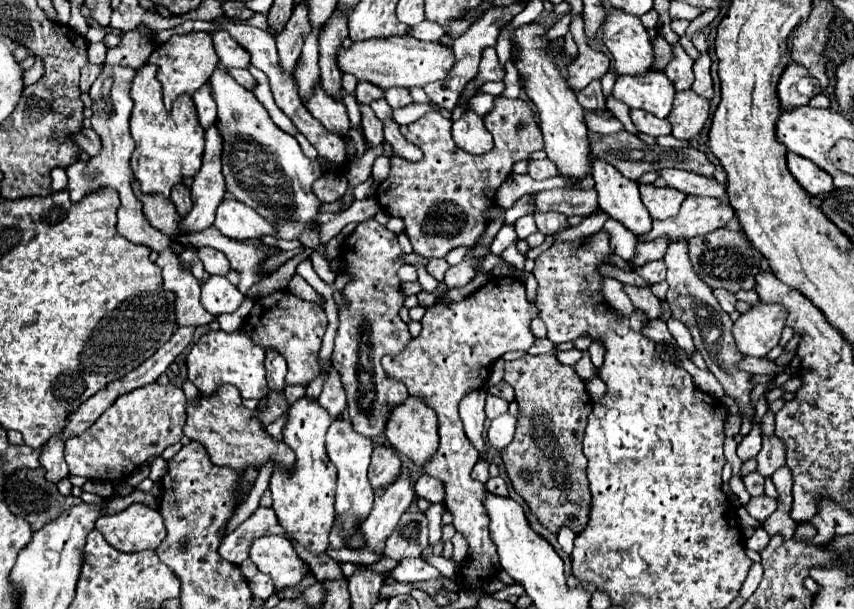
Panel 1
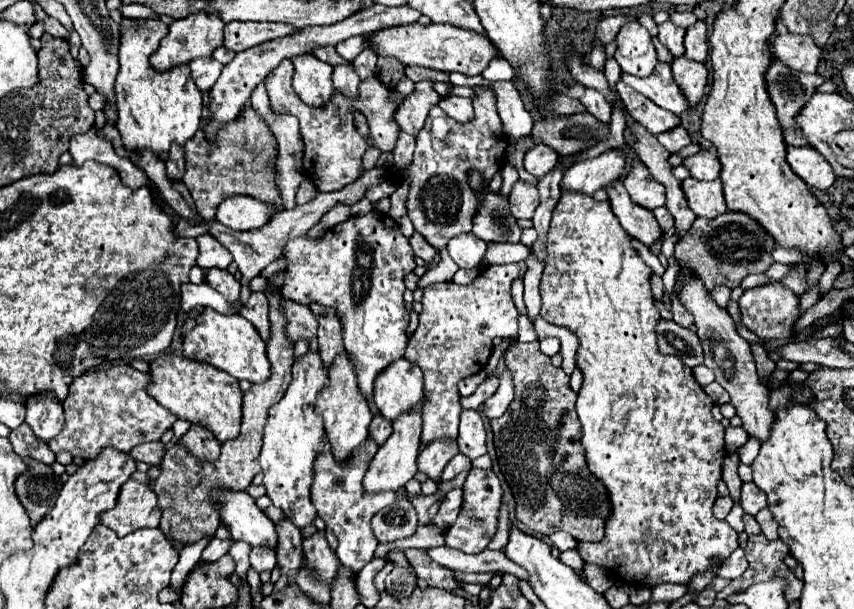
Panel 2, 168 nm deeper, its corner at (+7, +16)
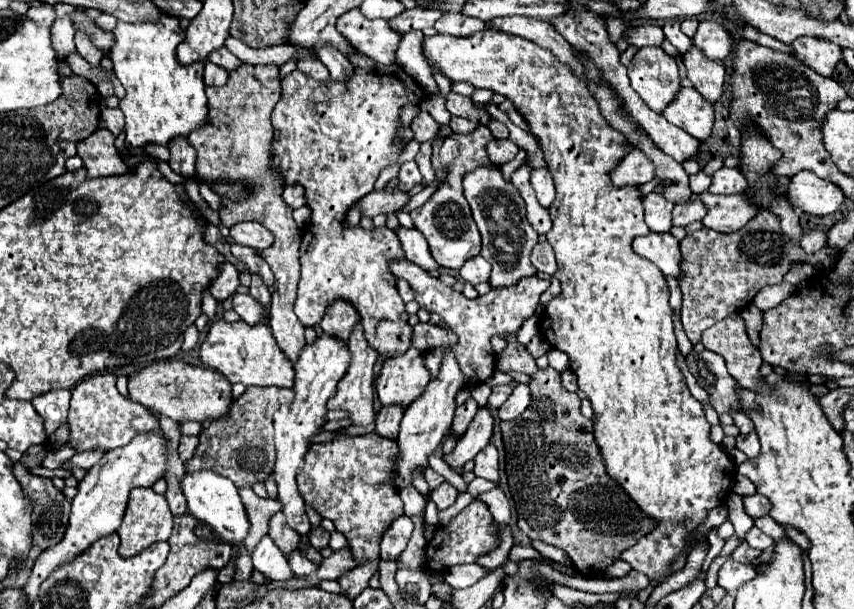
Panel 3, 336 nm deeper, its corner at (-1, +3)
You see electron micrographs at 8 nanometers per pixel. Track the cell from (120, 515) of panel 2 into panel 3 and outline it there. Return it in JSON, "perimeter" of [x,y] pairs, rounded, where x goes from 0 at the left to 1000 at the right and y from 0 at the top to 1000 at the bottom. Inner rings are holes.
{"perimeter":[[[155,803],[152,806],[152,823],[150,823],[150,836],[148,836],[148,846],[145,846],[145,856],[138,869],[138,878],[141,878],[141,911],[143,915],[155,915],[155,911],[162,911],[166,908],[176,892],[183,892],[183,888],[194,888],[201,875],[201,842],[197,836],[197,823],[192,813],[185,813],[180,810],[178,803]]]}

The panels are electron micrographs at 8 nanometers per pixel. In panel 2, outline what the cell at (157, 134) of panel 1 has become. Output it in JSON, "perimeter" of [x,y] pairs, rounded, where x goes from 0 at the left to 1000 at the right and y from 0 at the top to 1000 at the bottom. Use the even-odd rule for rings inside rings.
{"perimeter":[[[143,30],[141,36],[141,115],[133,151],[141,187],[136,210],[148,243],[176,243],[180,253],[187,253],[197,250],[201,236],[215,240],[218,230],[222,230],[232,213],[237,154],[222,125],[222,108],[204,108],[187,122],[173,99],[185,82],[194,53],[197,39],[192,39],[187,30]]]}

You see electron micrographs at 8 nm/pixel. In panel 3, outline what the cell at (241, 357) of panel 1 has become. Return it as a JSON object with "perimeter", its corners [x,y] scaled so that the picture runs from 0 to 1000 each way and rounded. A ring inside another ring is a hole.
{"perimeter":[[[262,524],[248,527],[241,557],[234,563],[234,593],[246,606],[260,612],[272,632],[283,629],[288,635],[342,635],[344,603],[323,567],[316,537],[288,534],[286,527],[265,530]]]}

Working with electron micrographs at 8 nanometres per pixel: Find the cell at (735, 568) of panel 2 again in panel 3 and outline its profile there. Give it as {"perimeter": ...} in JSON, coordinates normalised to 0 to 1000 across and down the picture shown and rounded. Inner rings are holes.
{"perimeter":[[[852,918],[841,941],[841,961],[848,964],[852,974],[859,974],[864,964],[869,964],[869,957],[881,954],[883,944],[885,934],[881,928],[871,928],[859,918]]]}

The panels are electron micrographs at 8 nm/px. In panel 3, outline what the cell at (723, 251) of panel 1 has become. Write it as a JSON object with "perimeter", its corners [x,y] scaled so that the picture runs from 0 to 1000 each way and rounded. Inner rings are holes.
{"perimeter":[[[888,346],[885,356],[881,356],[874,373],[869,373],[867,379],[855,383],[855,386],[845,386],[845,383],[838,383],[838,379],[822,373],[820,379],[803,386],[801,396],[796,396],[796,406],[799,406],[799,429],[796,429],[799,448],[794,455],[794,468],[796,468],[796,478],[799,478],[796,521],[799,521],[801,544],[803,544],[810,567],[815,567],[820,560],[822,547],[829,537],[845,527],[855,514],[869,511],[874,501],[878,501],[883,484],[895,468],[913,465],[918,458],[918,452],[923,448],[925,432],[930,425],[944,425],[944,415],[937,406],[930,406],[925,399],[923,386],[918,386],[913,379],[913,360],[902,346]]]}

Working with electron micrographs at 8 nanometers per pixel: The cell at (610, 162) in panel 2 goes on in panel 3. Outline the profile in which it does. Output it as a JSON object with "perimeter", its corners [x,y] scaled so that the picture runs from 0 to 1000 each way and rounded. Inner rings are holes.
{"perimeter":[[[740,245],[724,271],[714,281],[714,297],[721,307],[747,307],[766,294],[766,271],[749,251]]]}

